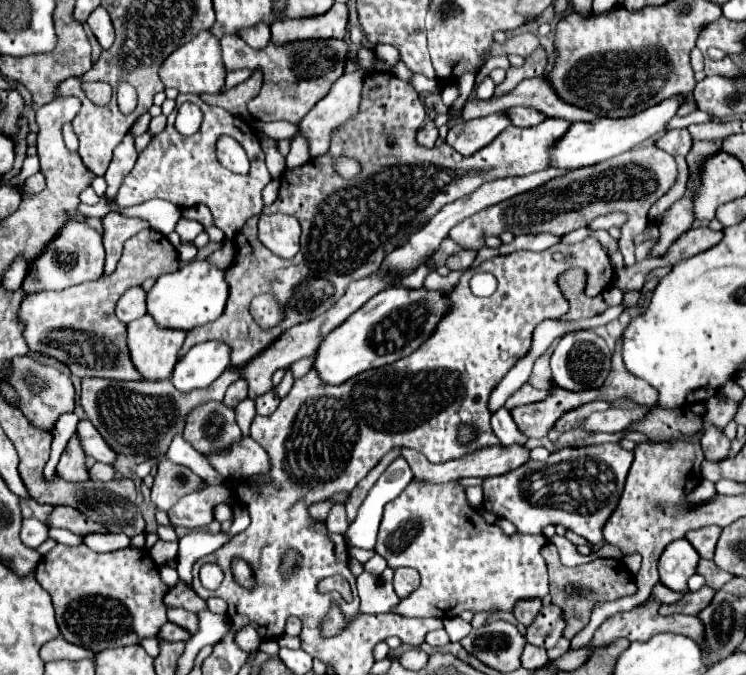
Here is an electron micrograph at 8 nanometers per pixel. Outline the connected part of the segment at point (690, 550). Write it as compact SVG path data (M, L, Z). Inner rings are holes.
M686 538L670 542L658 560L660 584L674 592L688 592L688 578L696 572L698 560L698 552Z

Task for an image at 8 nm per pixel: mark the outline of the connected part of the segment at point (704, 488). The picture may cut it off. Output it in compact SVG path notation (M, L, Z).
M703 479L699 482L695 490L687 497L686 504L694 505L701 501L706 501L716 493L713 482Z

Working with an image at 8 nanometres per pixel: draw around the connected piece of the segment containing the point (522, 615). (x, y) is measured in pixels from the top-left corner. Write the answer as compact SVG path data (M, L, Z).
M536 598L536 600L518 600L518 604L514 606L512 614L520 624L528 626L530 622L534 622L536 614L540 612L540 608L542 608L542 600L540 598Z

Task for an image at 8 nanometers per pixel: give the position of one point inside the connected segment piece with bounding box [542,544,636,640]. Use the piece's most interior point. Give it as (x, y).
(576, 590)

